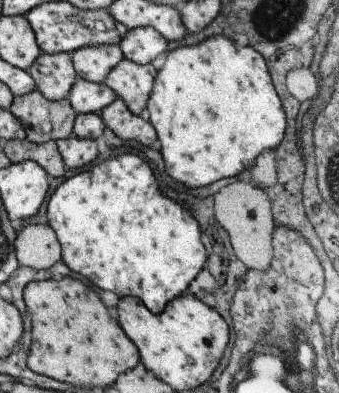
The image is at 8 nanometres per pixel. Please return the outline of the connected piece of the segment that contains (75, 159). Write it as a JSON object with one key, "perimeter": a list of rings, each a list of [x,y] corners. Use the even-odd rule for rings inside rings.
{"perimeter":[[[76,135],[56,140],[66,169],[80,169],[90,165],[98,155],[96,140],[84,139]]]}

